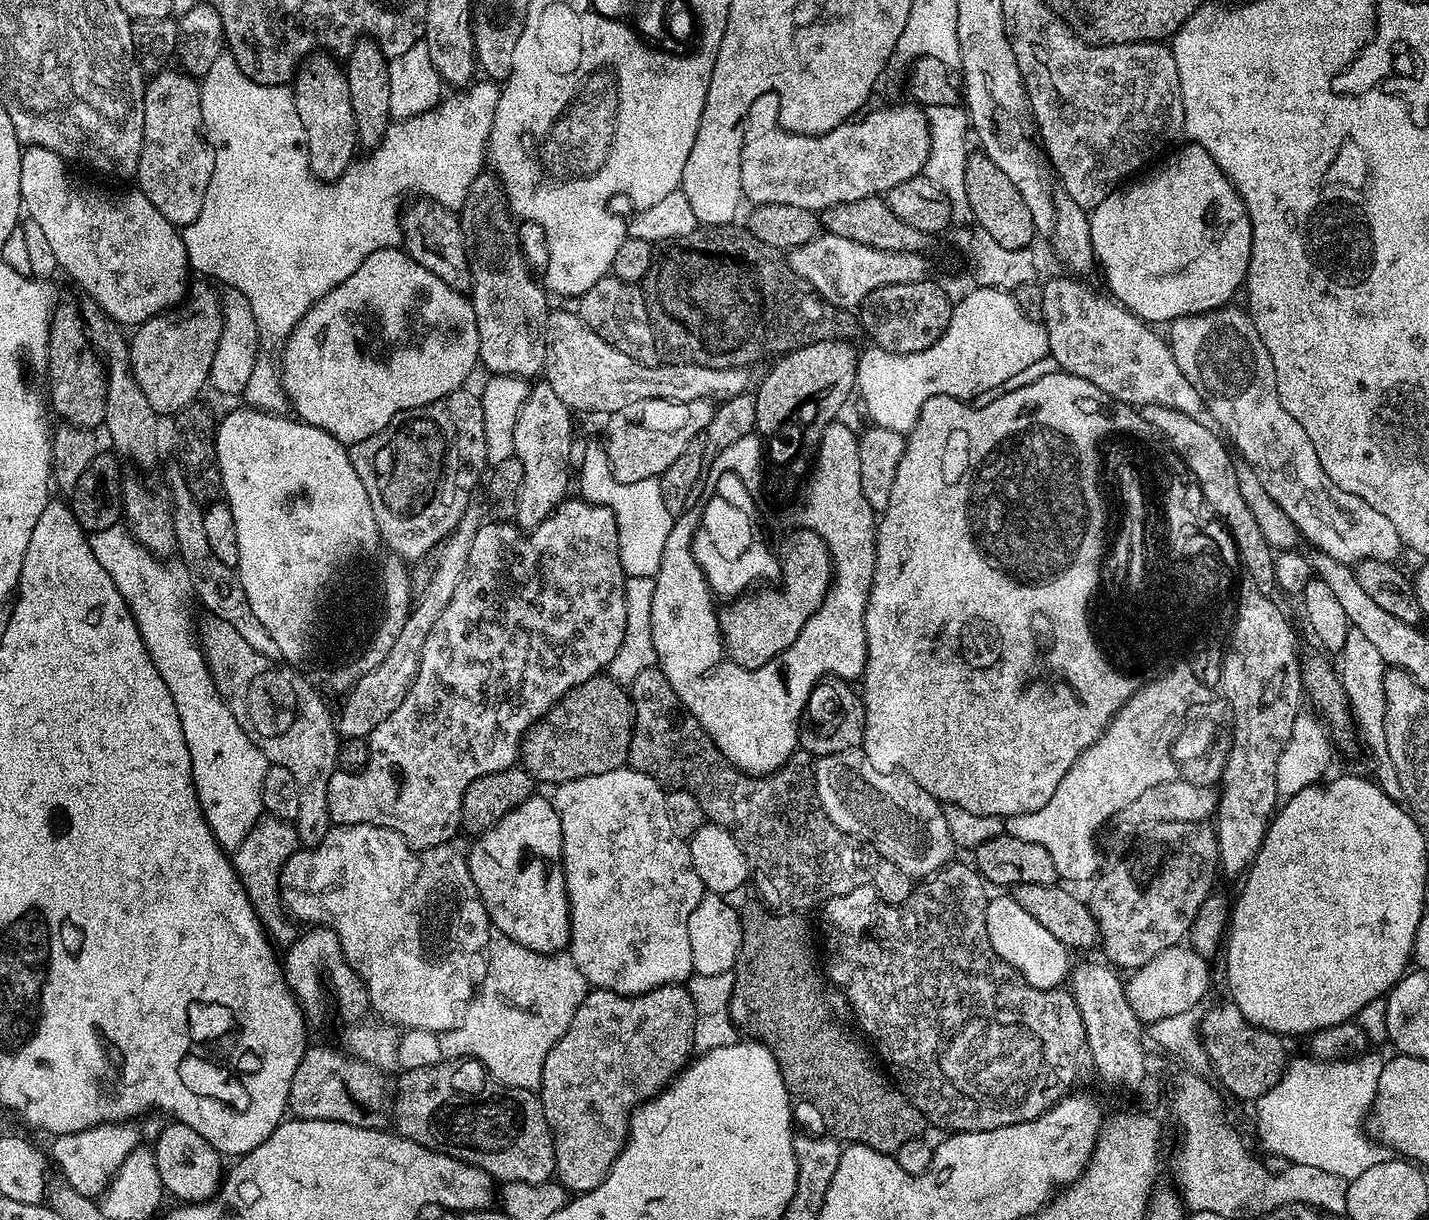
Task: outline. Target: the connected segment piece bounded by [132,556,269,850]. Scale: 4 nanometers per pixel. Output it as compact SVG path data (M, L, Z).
M152 556L149 558L148 570L158 570L156 576L150 576L150 582L158 582L158 586L152 586L156 592L150 594L150 600L142 602L138 614L132 617L154 666L158 666L158 674L162 674L162 682L166 682L166 690L170 690L170 698L174 698L174 706L178 706L202 814L221 848L233 850L242 845L246 834L262 816L262 778L266 778L269 763L262 750L250 742L242 726L238 726L214 686L194 620L192 624L192 608L188 603L193 603L194 593L186 566L183 562L168 563L172 562L161 559L154 564Z

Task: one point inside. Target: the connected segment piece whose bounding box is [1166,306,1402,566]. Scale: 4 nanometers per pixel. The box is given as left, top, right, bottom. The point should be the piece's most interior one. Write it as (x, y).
(1223, 356)

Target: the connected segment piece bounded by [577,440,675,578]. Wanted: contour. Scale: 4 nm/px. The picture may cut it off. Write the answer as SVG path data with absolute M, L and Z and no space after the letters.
M589 441L585 461L577 473L579 497L589 504L604 505L615 514L619 536L619 562L625 577L654 578L662 562L663 547L675 517L666 509L658 478L619 483L609 468L608 455L601 443Z

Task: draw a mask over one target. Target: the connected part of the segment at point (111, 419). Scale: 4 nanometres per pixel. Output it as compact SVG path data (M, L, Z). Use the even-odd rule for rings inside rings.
M84 298L81 301L78 307L80 317L84 320L84 328L88 331L88 342L100 357L108 377L103 431L112 435L113 449L121 448L134 463L148 468L156 460L158 413L150 406L150 402L146 402L146 394L138 390L138 382L132 377L132 366L128 362L129 341L120 333L123 332L121 325L111 320L92 300Z

